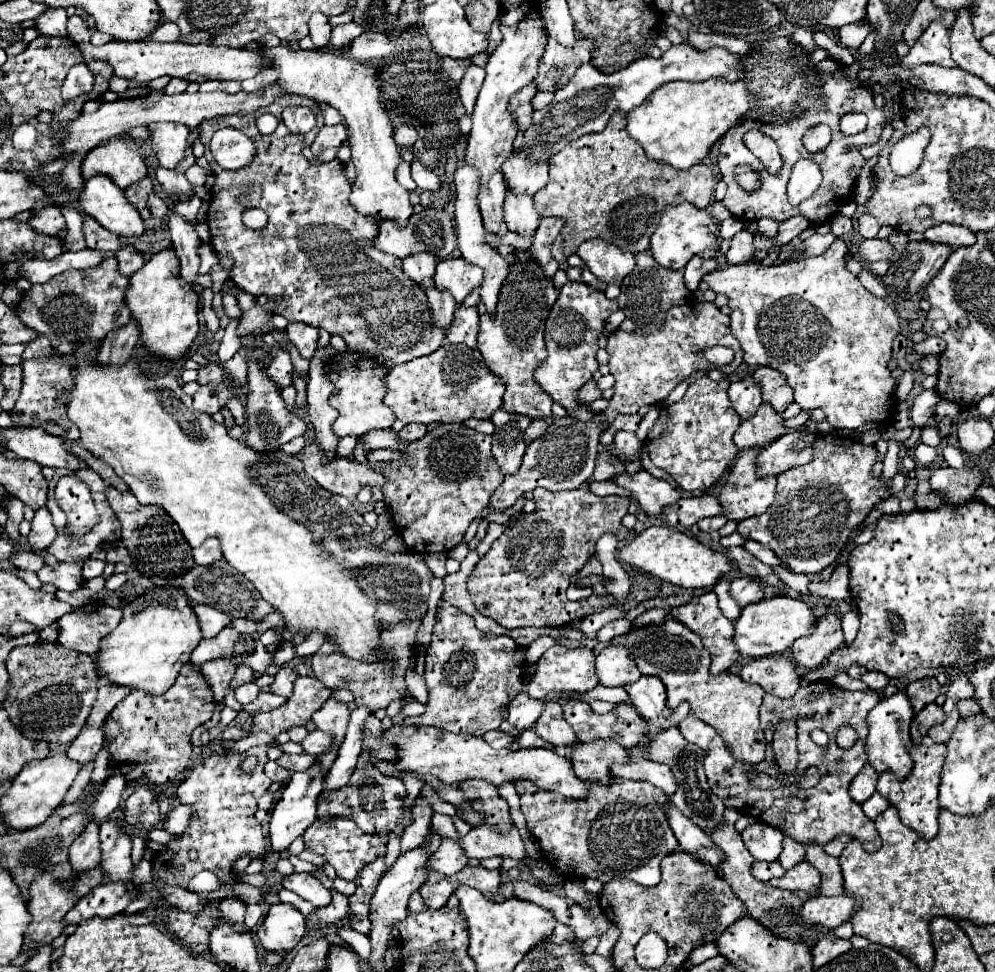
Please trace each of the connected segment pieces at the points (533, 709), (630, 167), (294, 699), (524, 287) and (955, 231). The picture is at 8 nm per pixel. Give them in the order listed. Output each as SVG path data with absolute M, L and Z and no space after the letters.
M524 691L519 693L508 707L507 721L518 729L530 729L540 717L547 699L555 699L557 695L559 693L551 693L544 699L535 700L530 698Z
M615 111L601 133L587 133L579 139L573 139L571 143L567 143L565 149L549 159L549 181L535 193L533 199L541 217L561 217L567 221L553 243L553 257L559 263L565 263L567 257L573 255L583 241L595 237L605 239L631 253L649 249L649 237L659 223L663 207L689 201L699 209L707 209L713 195L713 185L715 179L707 165L699 163L687 171L679 171L667 163L649 159L645 149L625 131L625 115L621 111Z
M307 675L307 677L299 677L295 681L295 689L293 689L293 695L287 699L285 705L281 705L279 709L271 711L271 713L257 713L253 719L251 719L251 729L249 729L249 735L235 741L233 745L233 751L239 751L239 753L245 753L249 747L267 744L269 747L273 745L272 740L277 737L281 731L289 731L291 727L303 727L311 715L321 707L321 703L327 701L327 697L331 695L333 691L327 689L319 679Z
M525 249L525 251L515 251L515 261L509 265L509 275L507 275L507 279L505 279L505 283L501 287L501 293L499 293L499 303L497 303L495 317L491 317L489 313L481 313L481 311L485 311L483 303L477 305L477 311L479 311L479 317L481 317L477 347L483 353L483 359L485 359L487 367L491 367L491 371L495 371L505 381L503 407L507 411L523 413L523 415L527 415L531 419L549 419L551 417L553 399L537 385L533 374L548 355L544 341L545 319L549 315L551 305L557 301L557 297L559 297L559 291L555 289L553 281L543 273L541 265L531 257L529 249Z
M941 223L935 225L931 229L925 231L925 239L927 241L937 241L937 243L947 243L951 247L967 247L971 243L975 243L975 233L969 231L967 227L955 225L955 223Z

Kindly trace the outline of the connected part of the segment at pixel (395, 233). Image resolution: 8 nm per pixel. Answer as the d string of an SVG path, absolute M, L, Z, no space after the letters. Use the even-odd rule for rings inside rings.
M423 209L415 215L411 215L409 223L405 227L399 227L395 223L395 219L379 221L379 235L373 239L373 245L375 245L375 249L397 255L399 259L403 259L403 255L413 255L413 253L421 253L421 251L427 251L427 253L435 255L437 259L447 259L457 245L455 233L453 233L453 215L449 211Z

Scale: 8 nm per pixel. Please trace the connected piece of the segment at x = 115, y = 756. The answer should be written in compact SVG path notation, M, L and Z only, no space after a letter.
M183 667L175 685L163 695L153 697L145 691L131 691L113 711L111 717L121 725L121 735L109 743L111 763L147 763L147 781L153 785L169 783L181 773L193 753L191 733L197 725L211 719L215 699L209 683L199 671Z

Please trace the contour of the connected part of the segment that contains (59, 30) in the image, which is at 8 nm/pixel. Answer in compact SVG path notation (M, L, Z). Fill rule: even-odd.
M49 9L47 13L39 15L35 21L39 33L43 35L55 35L55 37L67 37L67 13L65 9Z

